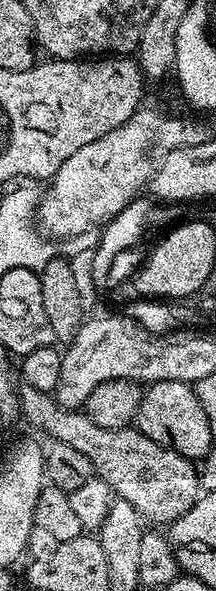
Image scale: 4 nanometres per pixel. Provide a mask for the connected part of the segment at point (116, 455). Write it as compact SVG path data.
M25 383L18 388L18 406L24 420L27 420L34 428L43 428L50 440L59 440L75 450L80 450L80 454L85 454L88 462L92 462L95 477L99 481L102 479L114 491L113 495L117 499L132 502L132 506L140 513L147 525L169 526L198 501L200 495L199 469L195 461L184 458L176 450L152 442L152 438L138 431L137 427L105 428L87 416L85 411L56 406L51 393L41 392Z

